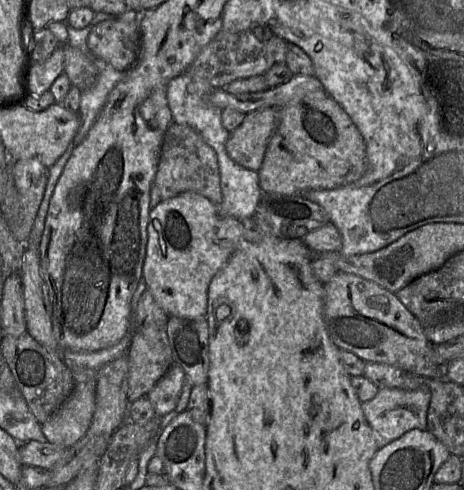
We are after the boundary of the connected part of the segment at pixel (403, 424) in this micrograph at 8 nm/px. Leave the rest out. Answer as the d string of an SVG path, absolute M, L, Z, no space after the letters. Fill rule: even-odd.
M378 389L376 396L361 404L379 448L386 446L412 429L427 430L427 412L431 400L428 390Z

